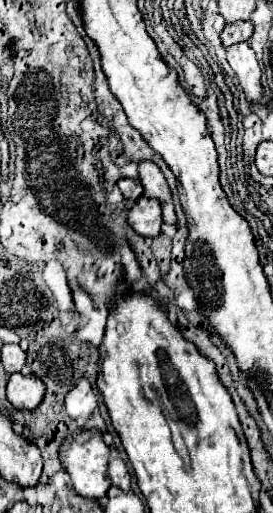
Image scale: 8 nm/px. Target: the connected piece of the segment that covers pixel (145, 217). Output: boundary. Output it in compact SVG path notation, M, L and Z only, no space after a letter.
M139 197L135 205L127 213L127 223L133 227L135 233L143 237L157 237L161 231L161 207L157 199Z

